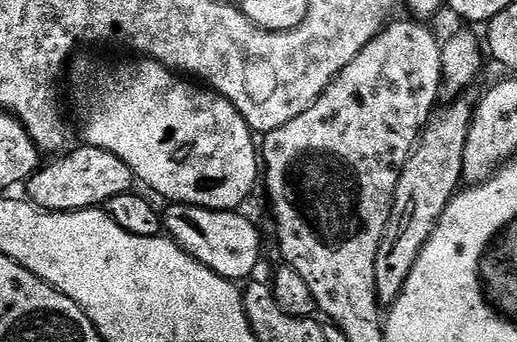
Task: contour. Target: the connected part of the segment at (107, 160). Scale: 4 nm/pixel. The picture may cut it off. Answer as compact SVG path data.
M73 146L67 153L55 158L58 160L54 163L45 162L26 180L26 198L29 203L42 211L91 211L103 208L110 201L110 197L125 195L127 191L133 190L134 176L130 165L126 165L122 157L106 149L79 146Z

